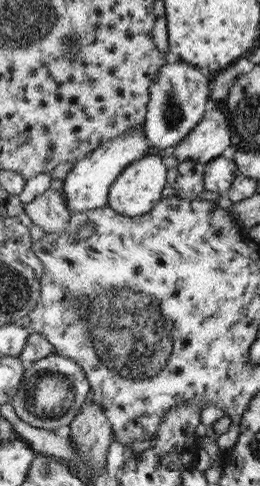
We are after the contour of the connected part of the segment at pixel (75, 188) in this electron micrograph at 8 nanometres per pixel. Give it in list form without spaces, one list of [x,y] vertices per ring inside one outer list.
[[[146,125],[140,130],[134,130],[122,137],[110,140],[96,152],[87,155],[87,158],[74,164],[73,170],[65,179],[63,189],[66,190],[66,197],[73,214],[97,210],[110,204],[110,192],[112,186],[124,173],[130,164],[141,160],[149,155],[149,148],[153,145],[149,141],[149,134],[146,133]]]

